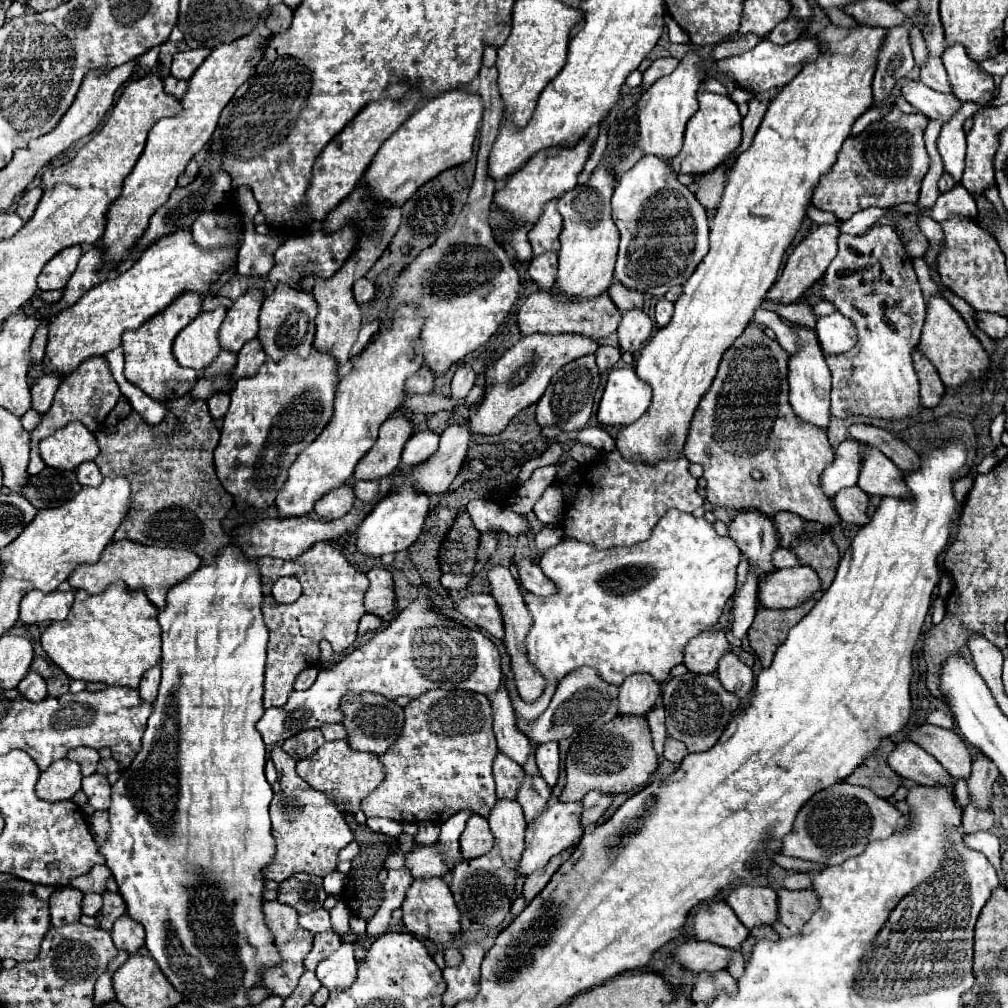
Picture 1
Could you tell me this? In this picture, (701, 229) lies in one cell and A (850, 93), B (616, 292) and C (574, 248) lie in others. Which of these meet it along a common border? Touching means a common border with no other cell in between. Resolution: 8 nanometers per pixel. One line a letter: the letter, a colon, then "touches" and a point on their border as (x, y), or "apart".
A: touches (704, 256)
B: touches (627, 287)
C: touches (616, 227)

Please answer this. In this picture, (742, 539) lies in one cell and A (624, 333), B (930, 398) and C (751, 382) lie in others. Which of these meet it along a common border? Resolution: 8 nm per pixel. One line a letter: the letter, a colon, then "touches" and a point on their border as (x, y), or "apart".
A: apart
B: apart
C: touches (755, 511)

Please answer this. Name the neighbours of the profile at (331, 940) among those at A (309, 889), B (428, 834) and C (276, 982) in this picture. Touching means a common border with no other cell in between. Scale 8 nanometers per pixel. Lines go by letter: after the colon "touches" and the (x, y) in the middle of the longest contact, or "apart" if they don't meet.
A: apart
B: apart
C: touches (308, 952)

